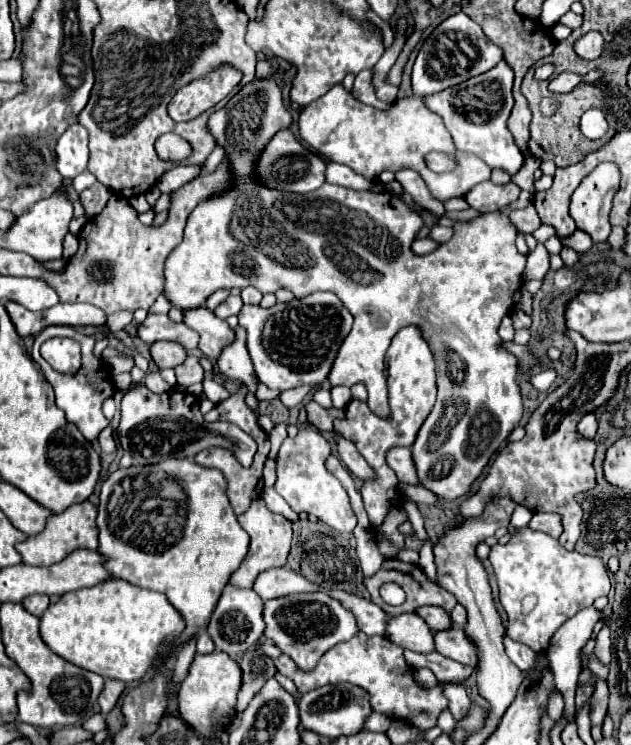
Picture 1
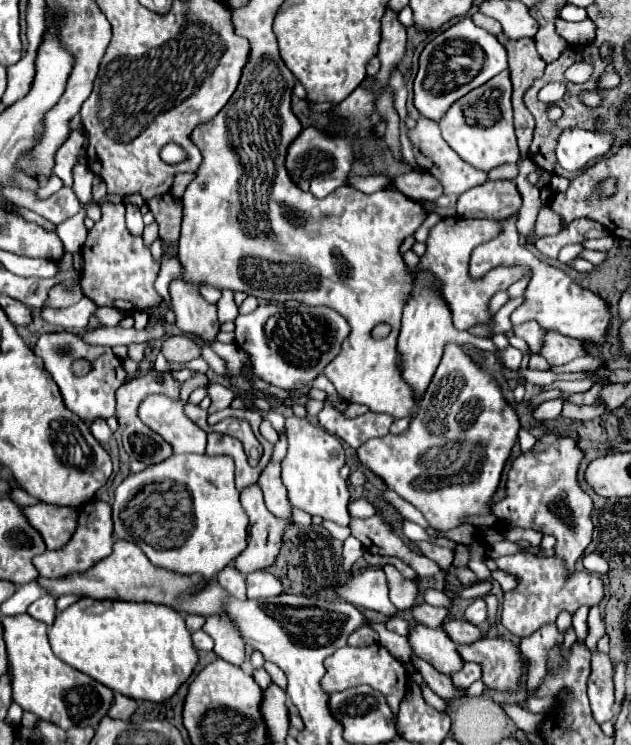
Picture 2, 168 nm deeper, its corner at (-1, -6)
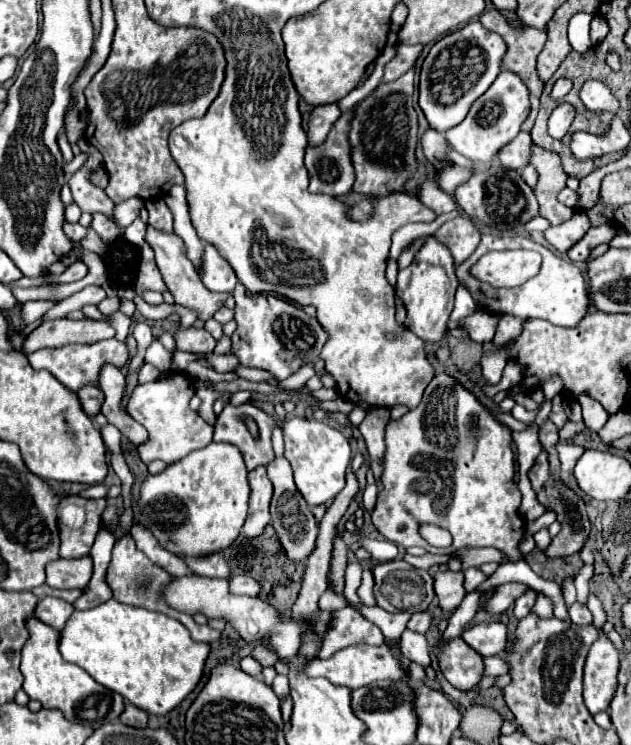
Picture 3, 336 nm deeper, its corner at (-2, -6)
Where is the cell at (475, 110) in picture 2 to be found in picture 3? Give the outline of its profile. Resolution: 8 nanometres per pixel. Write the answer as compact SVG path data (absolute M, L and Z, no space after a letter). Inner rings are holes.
M503 69L497 75L497 81L493 81L493 85L485 91L485 95L481 95L473 103L469 115L459 125L449 129L445 133L445 137L457 153L465 155L473 163L489 167L495 153L503 145L507 145L509 141L513 141L517 137L517 133L521 131L521 123L527 119L527 115L529 115L529 89L527 89L527 85L515 73Z

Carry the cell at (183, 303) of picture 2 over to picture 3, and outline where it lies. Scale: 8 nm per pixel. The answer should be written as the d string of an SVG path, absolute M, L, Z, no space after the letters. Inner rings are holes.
M147 225L147 235L145 235L145 241L151 245L151 249L155 251L155 263L163 275L163 281L167 285L167 289L173 293L175 297L175 303L181 303L189 309L195 309L199 311L199 319L201 321L207 321L209 317L213 317L213 313L223 305L223 299L229 297L229 293L213 293L209 289L205 289L205 285L201 283L199 279L199 273L197 269L193 267L193 263L187 259L187 253L185 253L185 243L179 235L175 233L165 233L165 231L159 231L159 229L153 229L151 225Z

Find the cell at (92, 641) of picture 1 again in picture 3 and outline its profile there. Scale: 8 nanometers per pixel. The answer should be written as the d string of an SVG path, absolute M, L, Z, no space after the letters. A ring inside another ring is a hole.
M109 599L95 609L71 615L61 631L59 651L65 661L79 665L97 683L117 691L135 707L151 715L167 715L197 687L209 645L193 641L179 621L163 613Z

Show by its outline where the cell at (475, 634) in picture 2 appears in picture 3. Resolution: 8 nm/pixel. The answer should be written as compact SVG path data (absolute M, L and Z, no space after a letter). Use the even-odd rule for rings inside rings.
M479 623L463 633L463 641L483 657L501 655L507 649L507 627L503 623Z

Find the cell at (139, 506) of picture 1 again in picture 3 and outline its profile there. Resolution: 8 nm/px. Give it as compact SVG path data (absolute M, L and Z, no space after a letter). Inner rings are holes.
M209 443L201 451L193 451L181 461L169 465L159 475L149 475L141 485L139 521L153 531L153 535L161 541L163 547L177 555L209 555L229 547L247 517L247 501L249 501L249 481L245 461L235 445L229 443Z

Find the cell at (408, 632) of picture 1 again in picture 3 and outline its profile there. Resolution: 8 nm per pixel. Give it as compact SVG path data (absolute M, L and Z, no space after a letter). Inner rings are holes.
M451 639L447 645L445 645L445 651L439 653L439 665L441 665L441 671L445 675L445 679L455 687L455 689L461 689L461 691L477 691L479 687L479 681L483 677L483 657L471 649L463 639Z

